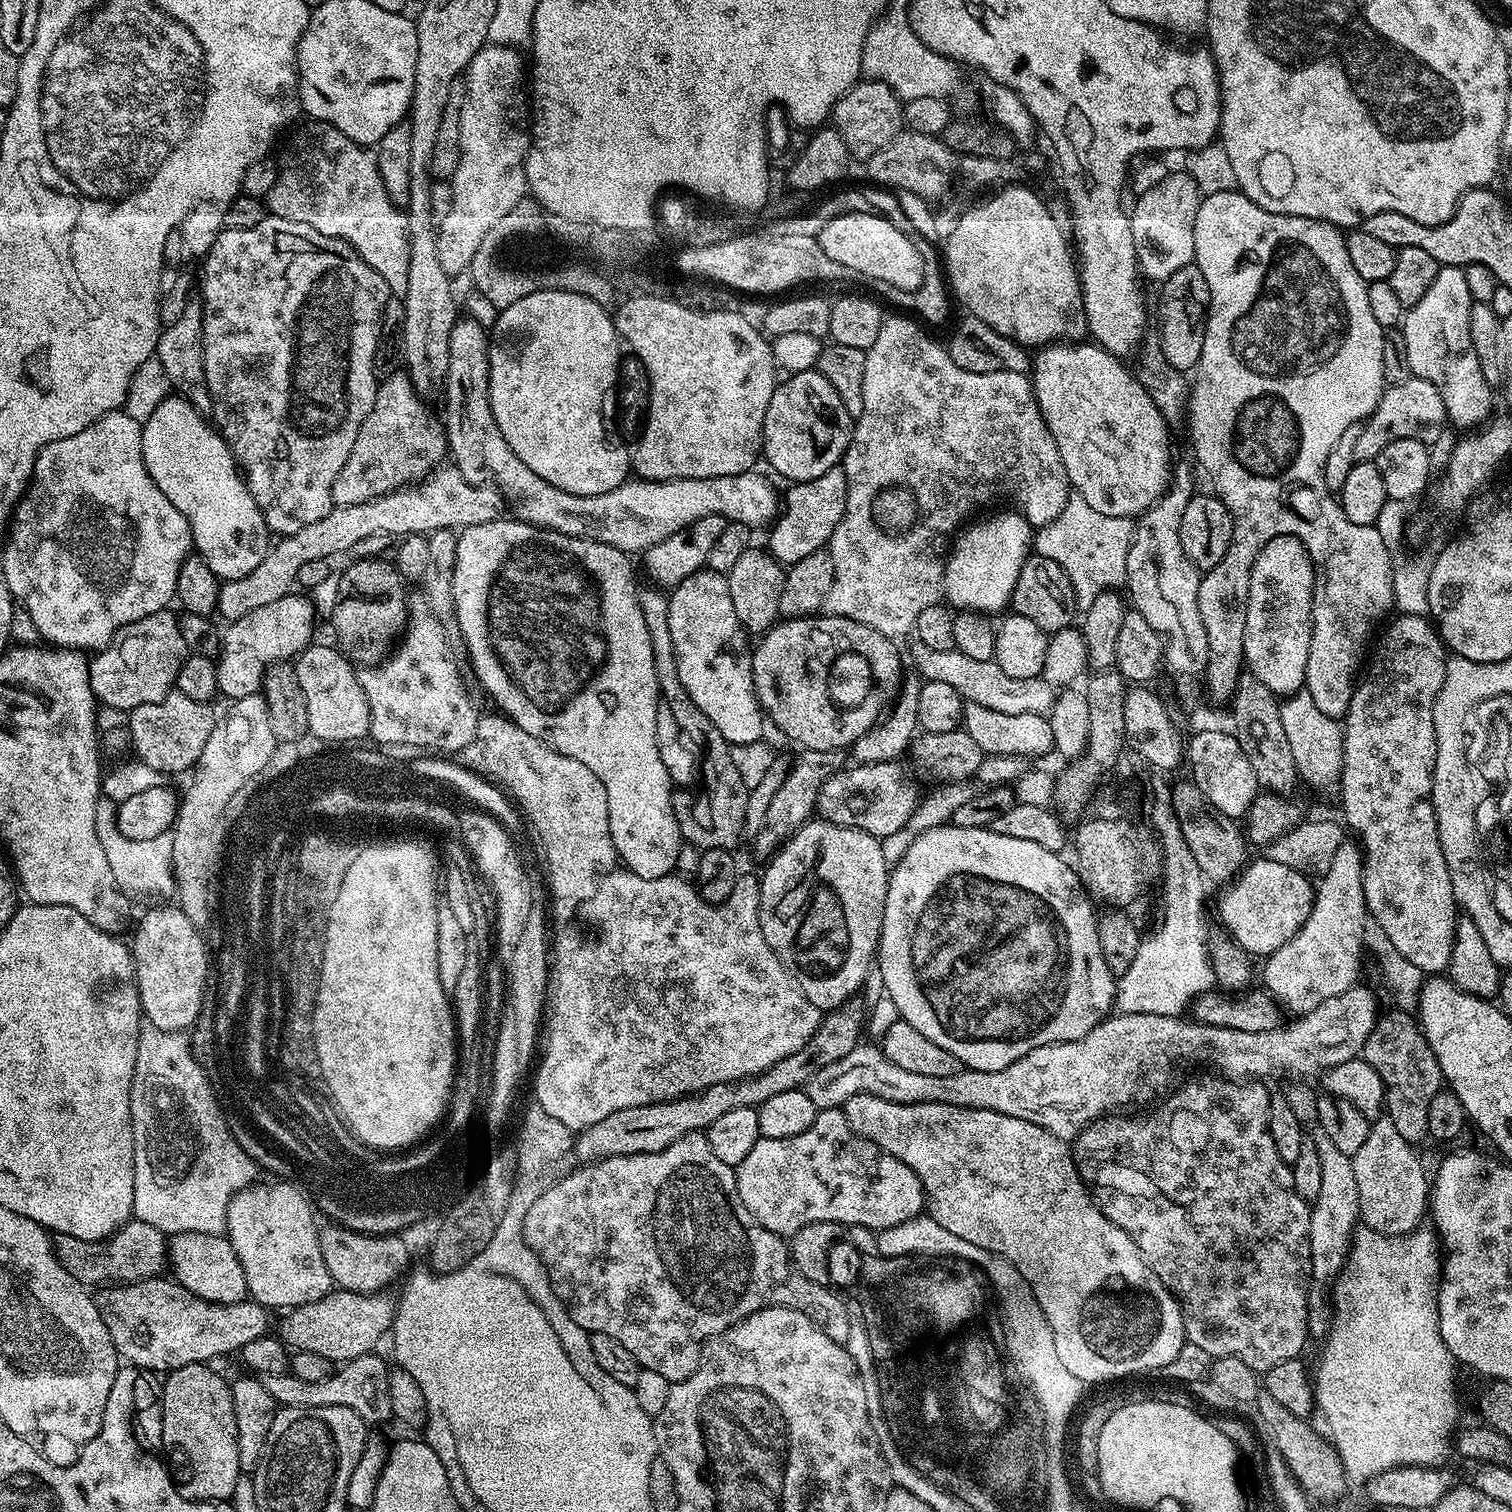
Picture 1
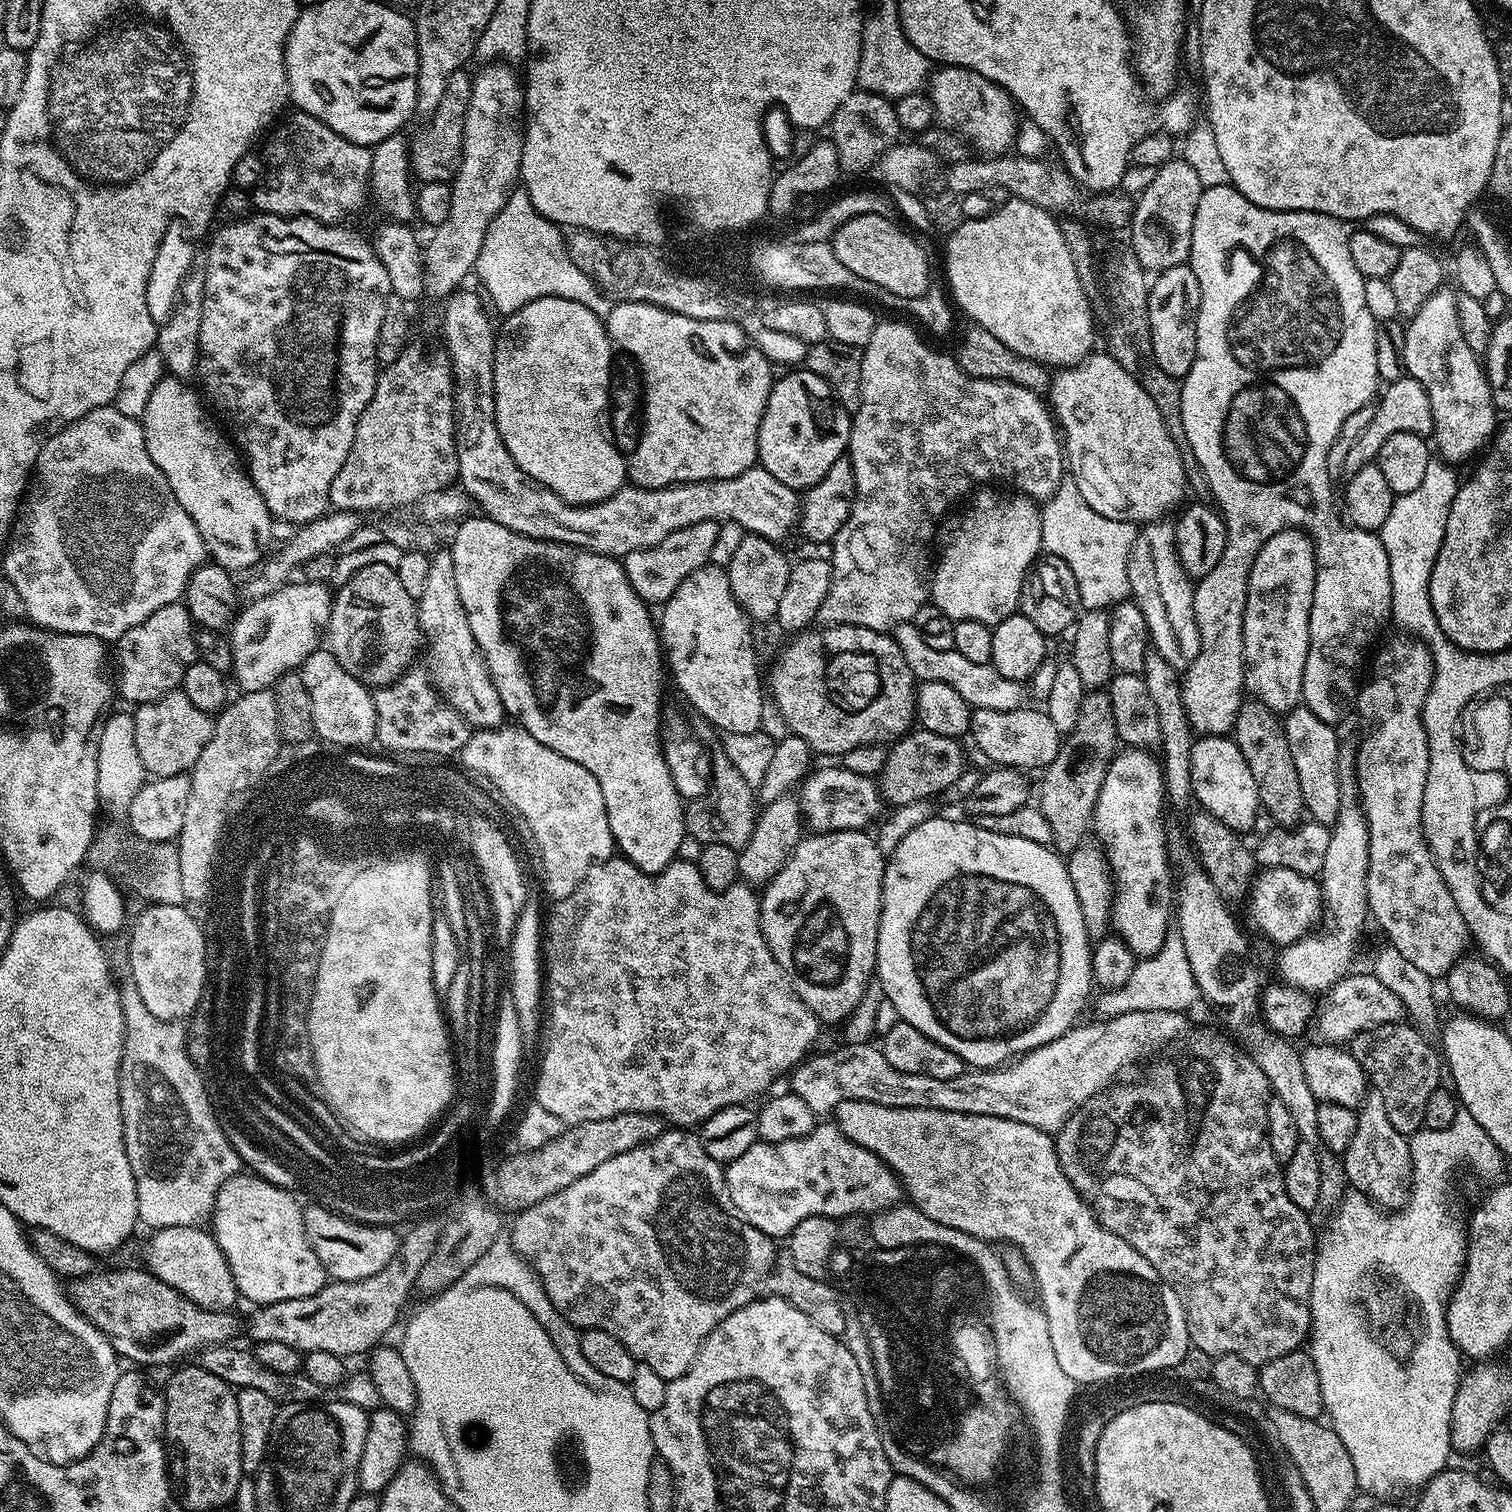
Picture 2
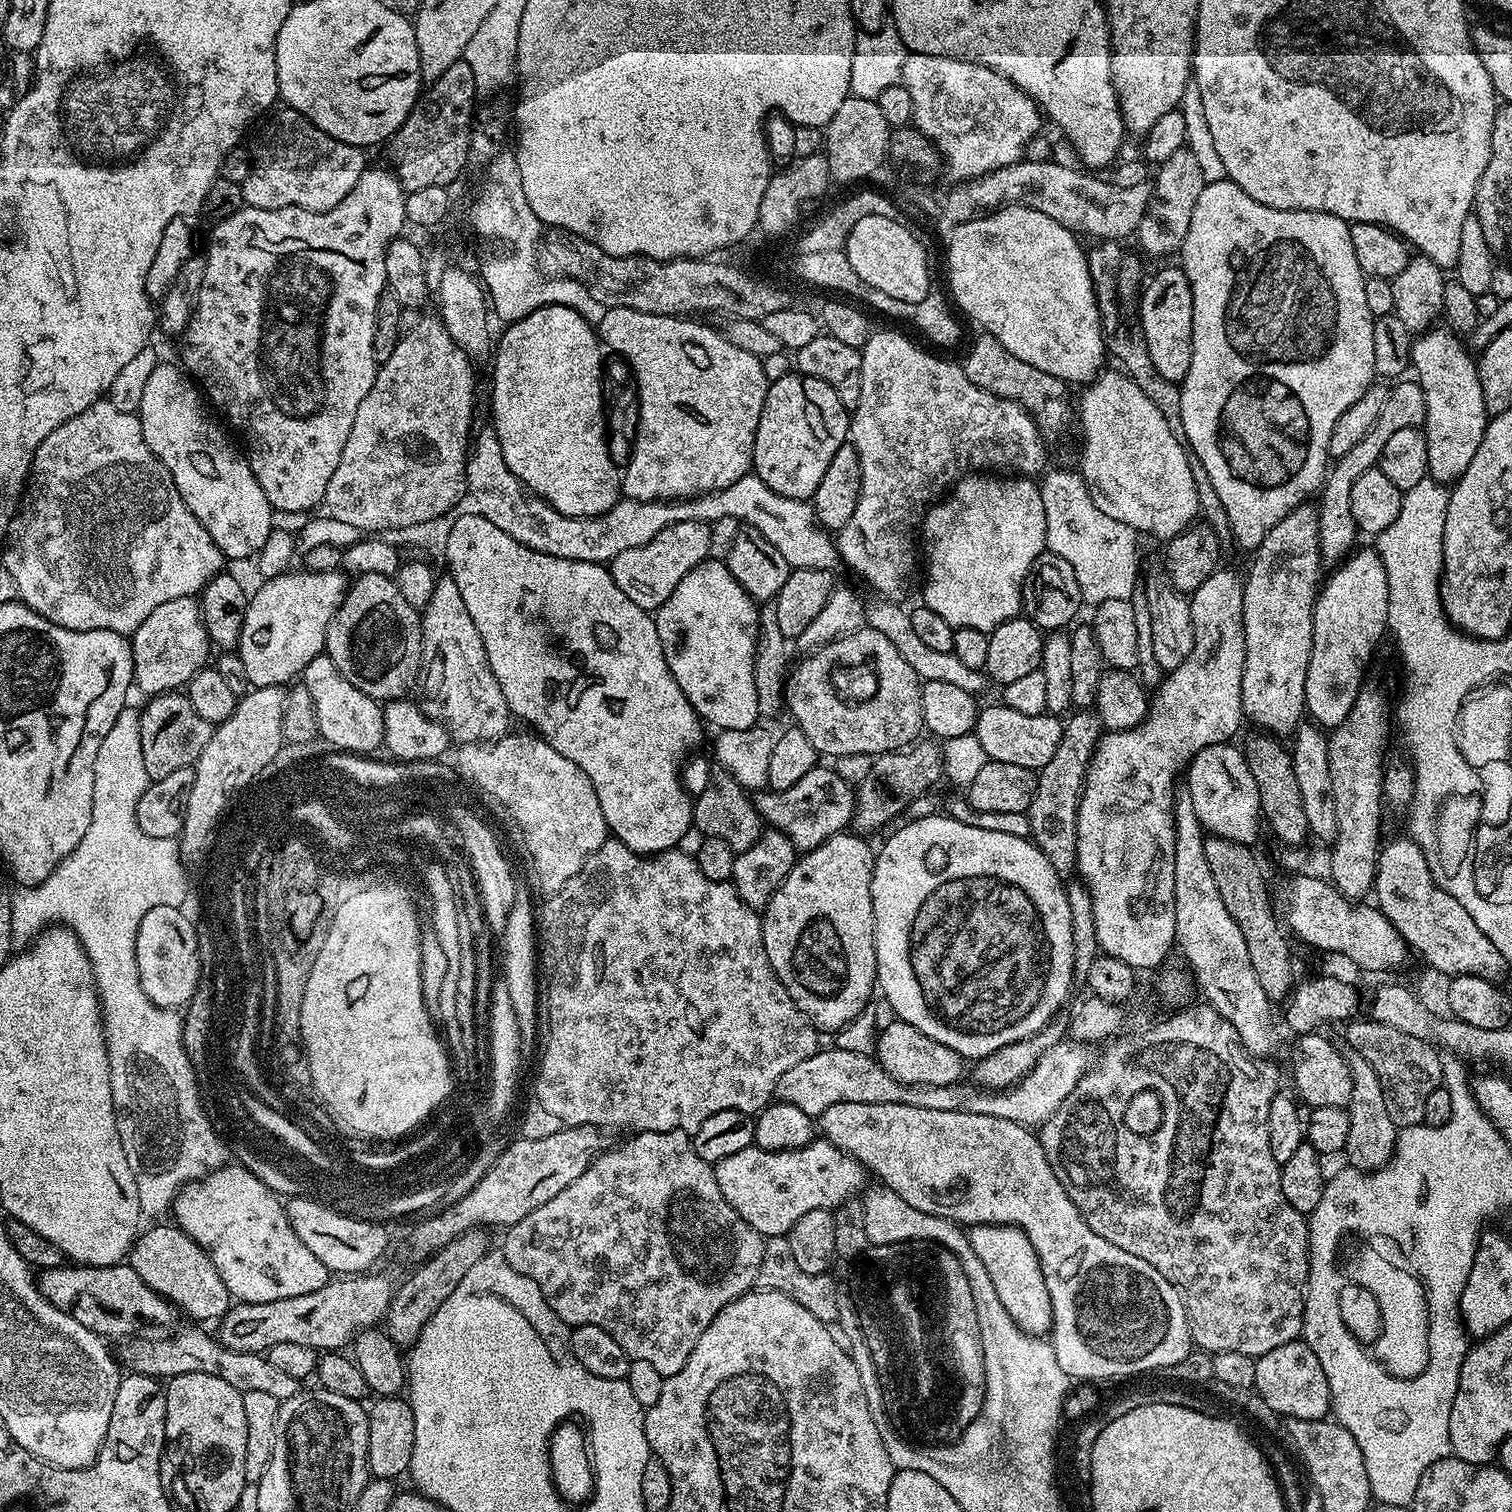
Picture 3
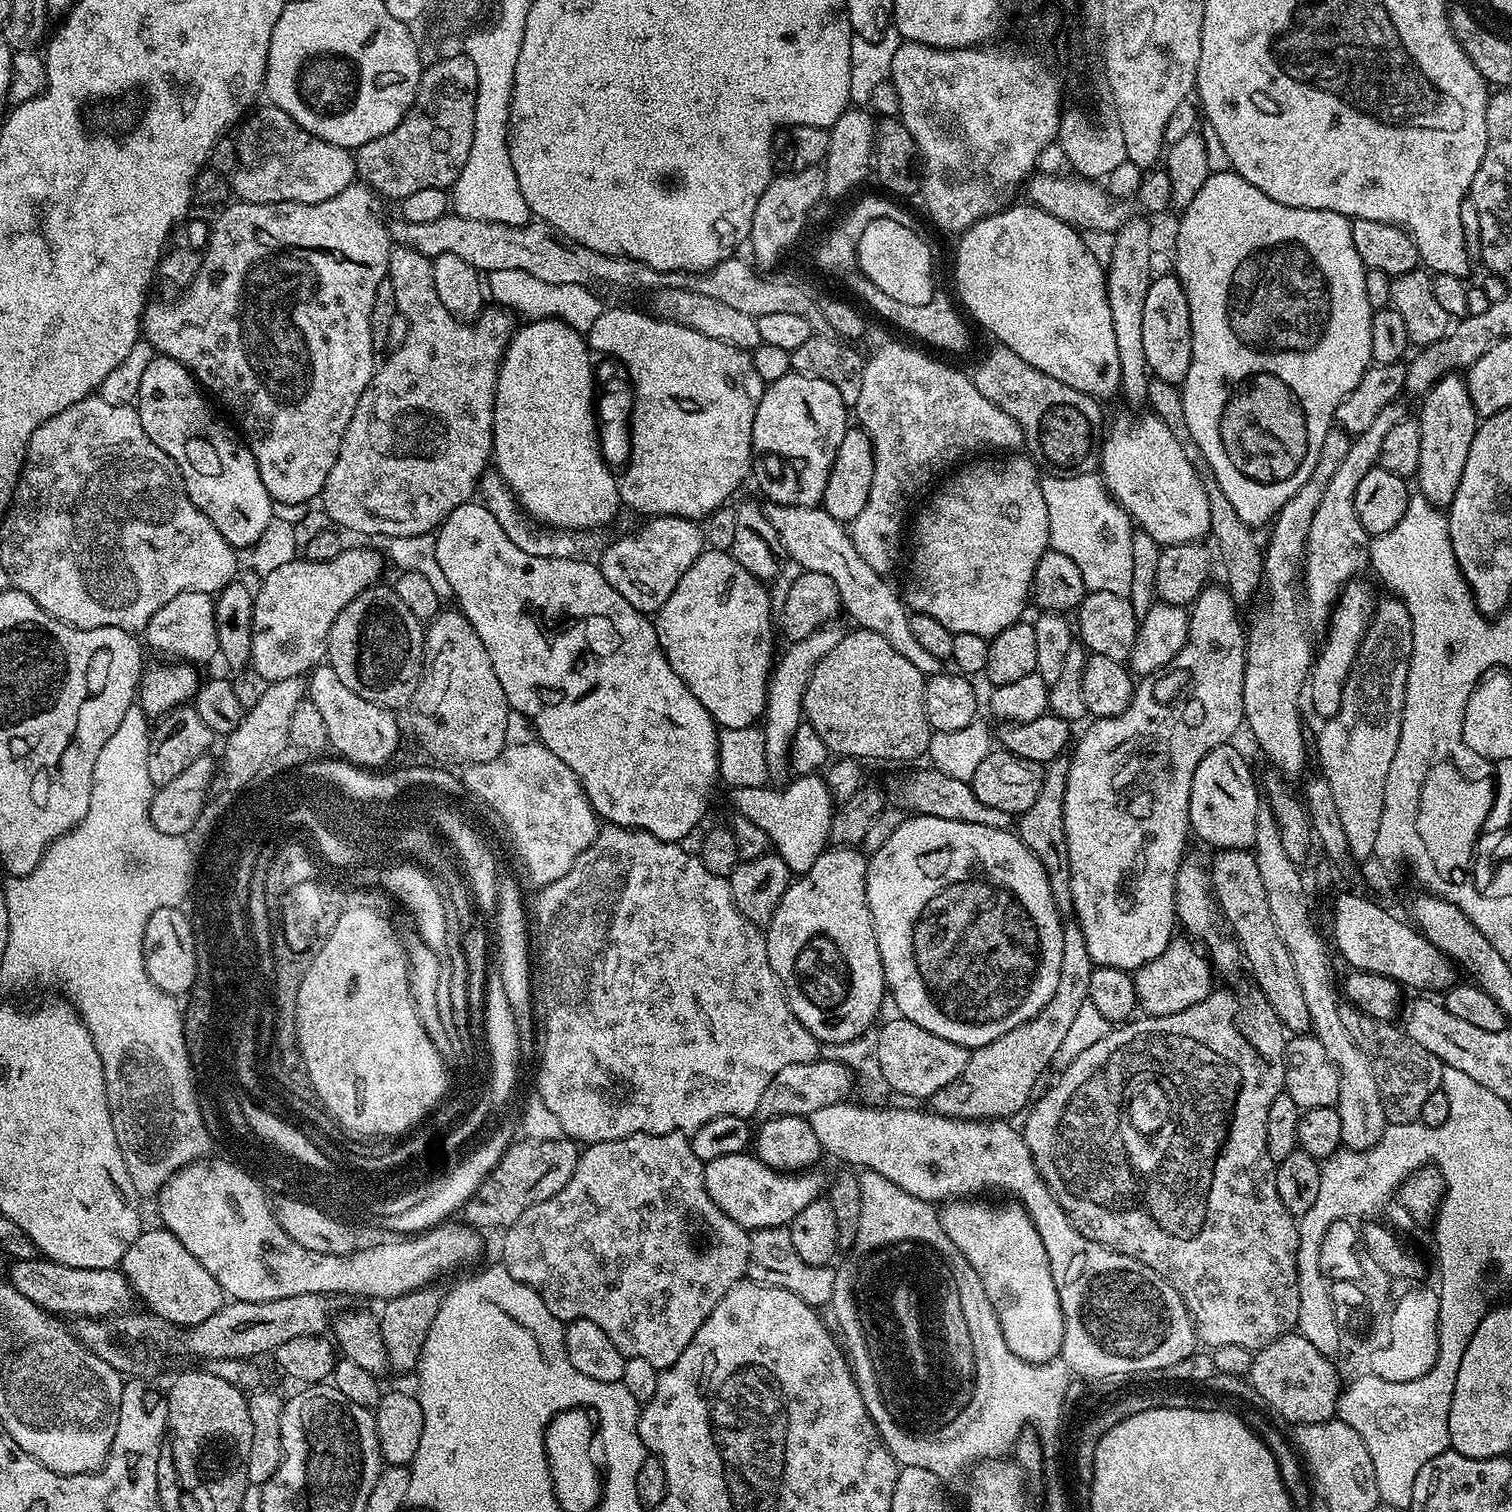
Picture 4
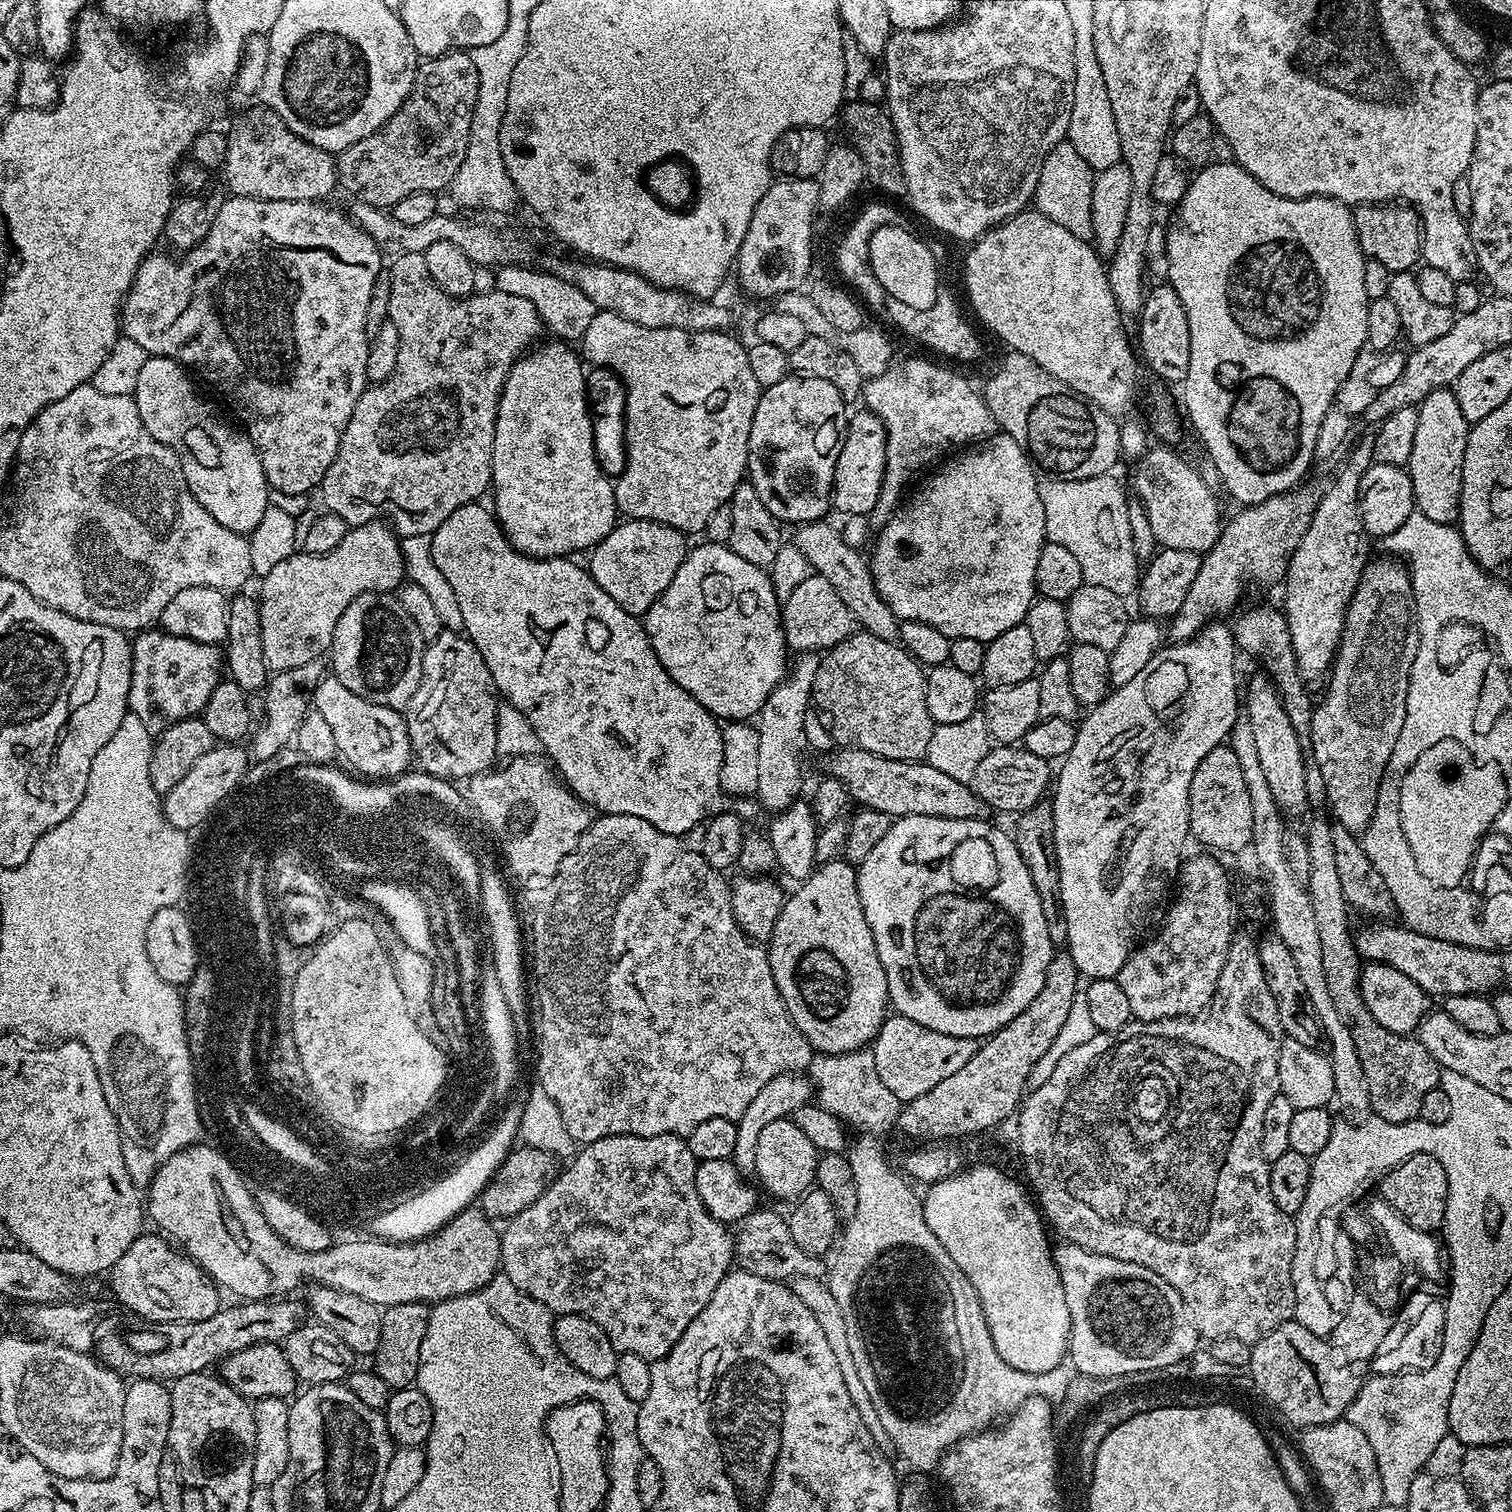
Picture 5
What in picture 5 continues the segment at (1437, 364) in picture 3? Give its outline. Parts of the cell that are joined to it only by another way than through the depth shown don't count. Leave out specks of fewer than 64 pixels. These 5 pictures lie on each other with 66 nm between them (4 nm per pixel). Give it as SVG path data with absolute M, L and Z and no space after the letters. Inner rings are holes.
M1448 388L1431 392L1418 406L1418 428L1414 433L1414 446L1410 449L1406 471L1414 486L1415 511L1430 518L1430 522L1455 525L1460 515L1462 458L1469 425L1463 422L1448 424L1448 408L1450 412Z

